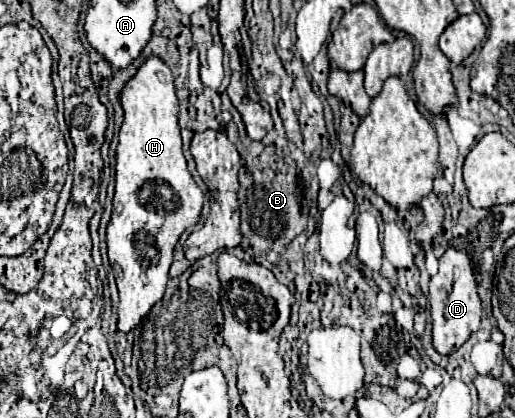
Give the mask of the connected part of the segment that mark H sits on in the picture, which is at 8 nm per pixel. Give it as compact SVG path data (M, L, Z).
M156 55L146 57L146 61L138 67L136 75L122 87L120 103L124 109L124 123L120 129L120 143L116 151L116 193L112 201L112 217L106 227L106 245L120 295L118 329L122 333L128 333L142 321L144 315L150 313L154 303L162 299L168 283L168 269L172 263L174 247L180 235L198 223L204 195L198 183L192 179L186 167L186 159L182 155L182 141L178 129L178 99L174 93L174 77L170 67Z

